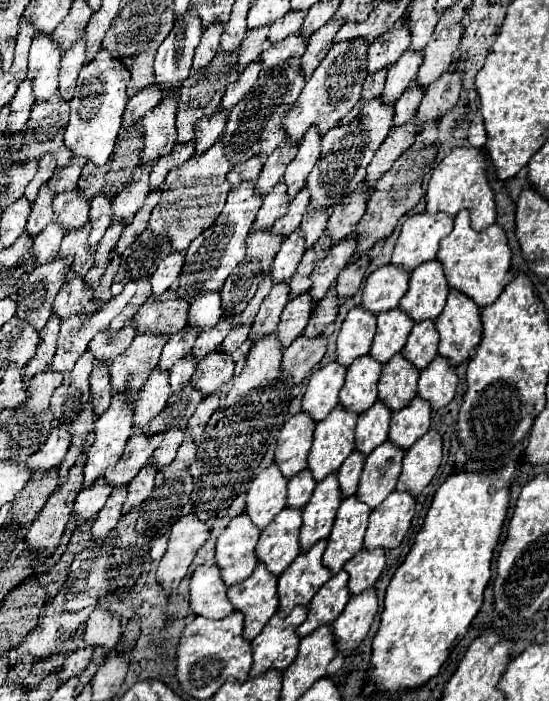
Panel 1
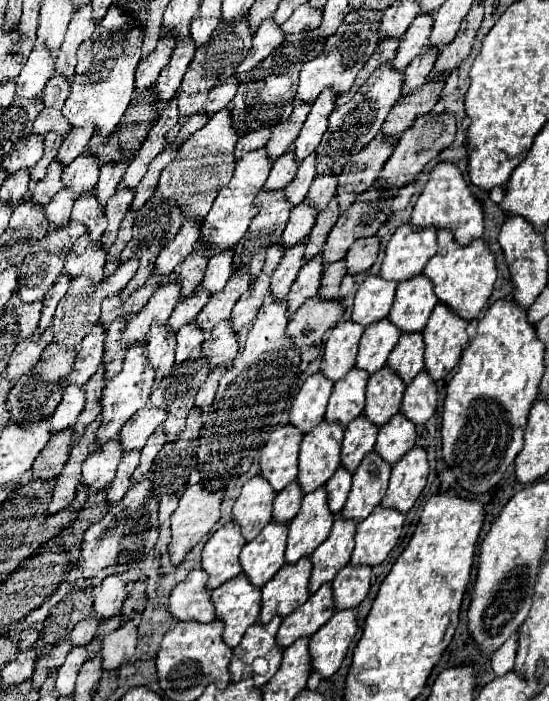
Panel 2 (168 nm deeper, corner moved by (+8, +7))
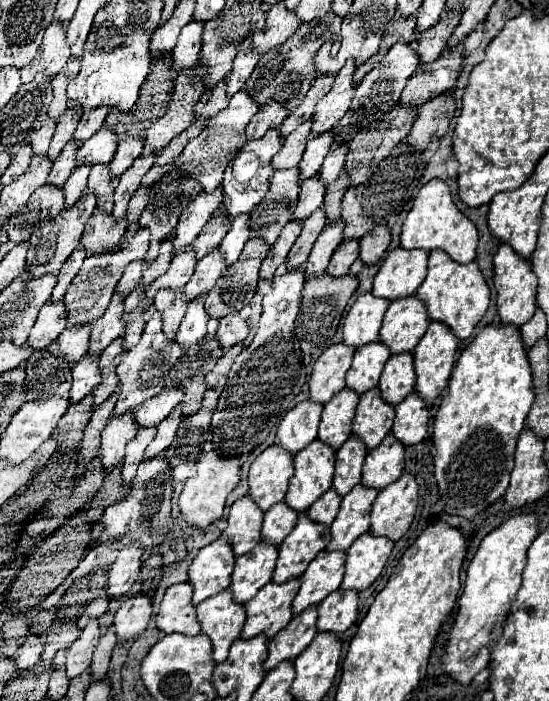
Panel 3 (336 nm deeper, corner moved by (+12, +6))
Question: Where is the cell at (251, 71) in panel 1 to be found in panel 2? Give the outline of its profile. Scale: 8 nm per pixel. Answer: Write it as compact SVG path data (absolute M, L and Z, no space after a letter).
M270 19L262 21L262 25L258 27L258 31L256 31L256 35L254 35L250 53L248 53L246 59L238 65L234 77L238 77L238 79L246 77L246 73L248 73L250 69L254 69L260 61L264 61L282 41L284 41L284 35L282 35L280 27L274 25L274 21L270 21Z

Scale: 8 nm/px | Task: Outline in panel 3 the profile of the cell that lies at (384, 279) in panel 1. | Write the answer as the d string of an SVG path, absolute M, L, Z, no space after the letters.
M360 294L344 320L344 344L360 348L376 342L388 306L390 302L384 298Z

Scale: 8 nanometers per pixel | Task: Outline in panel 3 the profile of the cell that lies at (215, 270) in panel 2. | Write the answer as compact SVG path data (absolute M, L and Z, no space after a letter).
M242 214L240 218L234 218L230 232L226 234L226 238L220 244L220 250L226 252L228 266L238 260L248 238L250 238L250 214Z

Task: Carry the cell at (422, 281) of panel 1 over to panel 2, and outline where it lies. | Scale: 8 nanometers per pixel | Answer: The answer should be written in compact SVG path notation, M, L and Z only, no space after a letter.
M420 273L418 277L398 283L388 319L400 331L422 331L436 303L438 301L432 291L432 281L428 281L428 277Z

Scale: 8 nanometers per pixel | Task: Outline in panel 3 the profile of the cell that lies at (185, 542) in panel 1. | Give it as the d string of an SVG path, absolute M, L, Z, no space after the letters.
M208 450L206 454L202 454L200 462L198 462L198 472L186 480L184 490L178 498L178 506L180 512L196 526L196 528L206 528L210 526L214 520L218 520L222 516L224 504L226 504L226 496L234 490L234 486L240 482L240 460L238 458L228 458L224 456L220 450Z

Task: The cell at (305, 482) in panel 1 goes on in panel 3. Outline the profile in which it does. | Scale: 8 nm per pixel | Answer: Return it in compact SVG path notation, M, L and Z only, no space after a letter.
M284 502L274 504L266 514L264 514L264 524L262 524L262 540L274 546L280 546L284 538L292 532L296 526L298 514L294 510L288 510Z

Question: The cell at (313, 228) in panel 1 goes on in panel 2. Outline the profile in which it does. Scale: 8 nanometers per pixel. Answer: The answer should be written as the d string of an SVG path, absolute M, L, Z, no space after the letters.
M324 173L324 175L318 175L308 191L308 201L310 205L316 209L316 213L324 211L328 207L328 203L332 201L332 197L336 195L336 177L330 175L330 173Z

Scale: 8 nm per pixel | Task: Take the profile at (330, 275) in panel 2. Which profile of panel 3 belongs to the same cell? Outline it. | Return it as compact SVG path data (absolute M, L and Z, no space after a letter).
M344 240L336 248L336 252L334 252L334 256L332 256L330 266L328 266L326 272L332 274L332 276L344 276L344 274L348 274L352 262L358 258L358 250L360 250L360 242L358 240Z

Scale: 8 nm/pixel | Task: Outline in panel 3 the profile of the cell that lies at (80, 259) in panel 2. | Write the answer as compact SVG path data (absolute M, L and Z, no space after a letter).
M94 210L94 214L88 218L80 246L84 246L88 252L100 250L100 246L112 246L112 242L120 242L124 232L126 232L128 220L126 216L122 218L112 218L110 212L104 210Z

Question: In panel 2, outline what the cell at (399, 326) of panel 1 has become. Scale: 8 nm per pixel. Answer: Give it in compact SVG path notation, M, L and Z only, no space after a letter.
M388 319L374 321L372 325L368 325L368 329L364 329L360 339L356 367L368 371L370 375L376 373L380 367L384 367L398 337L400 329L396 329L396 325L392 325Z

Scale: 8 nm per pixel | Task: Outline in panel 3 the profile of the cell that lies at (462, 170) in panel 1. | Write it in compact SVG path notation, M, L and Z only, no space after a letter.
M430 180L414 200L412 210L408 212L408 218L404 220L402 226L402 246L406 250L412 248L422 248L422 250L442 250L446 252L454 262L458 264L468 264L474 260L476 254L476 244L478 244L478 234L476 226L456 208L450 188L442 180Z

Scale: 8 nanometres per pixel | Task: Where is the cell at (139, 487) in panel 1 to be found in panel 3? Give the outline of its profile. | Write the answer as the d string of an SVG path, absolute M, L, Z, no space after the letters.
M176 406L176 410L172 410L172 414L168 414L168 418L164 418L164 420L158 424L158 434L156 434L156 438L150 442L150 446L146 448L146 460L162 454L162 452L172 444L182 416L184 416L184 414L182 414L182 406Z

